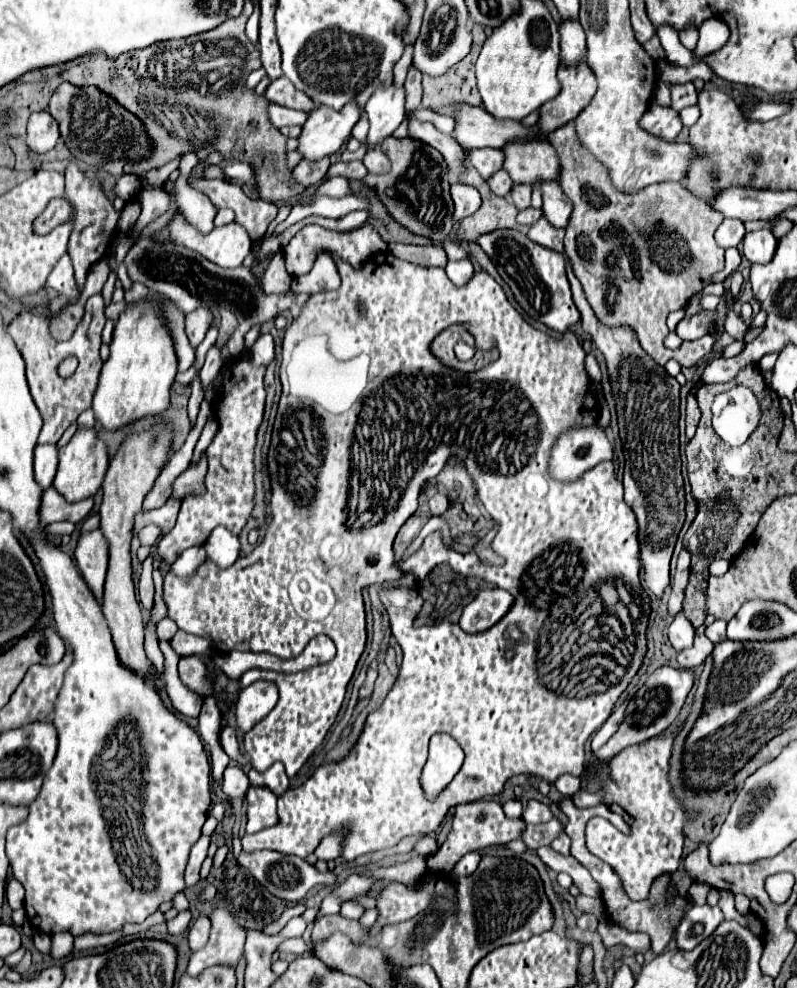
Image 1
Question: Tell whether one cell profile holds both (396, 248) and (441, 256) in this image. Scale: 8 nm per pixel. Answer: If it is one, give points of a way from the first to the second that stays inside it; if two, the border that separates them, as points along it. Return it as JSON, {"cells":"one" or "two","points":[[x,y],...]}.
{"cells":"one","points":[[419,254]]}

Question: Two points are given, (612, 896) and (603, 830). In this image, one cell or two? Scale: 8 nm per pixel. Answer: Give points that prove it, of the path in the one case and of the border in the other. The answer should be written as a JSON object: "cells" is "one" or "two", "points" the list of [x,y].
{"cells":"two","points":[[585,836],[588,850],[596,857],[601,858],[605,863],[613,866],[613,869],[622,879],[628,898],[632,899]]}

